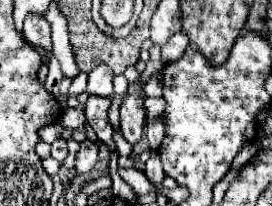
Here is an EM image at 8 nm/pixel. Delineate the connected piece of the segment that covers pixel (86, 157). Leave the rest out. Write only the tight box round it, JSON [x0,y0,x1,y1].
[75,139,97,173]

